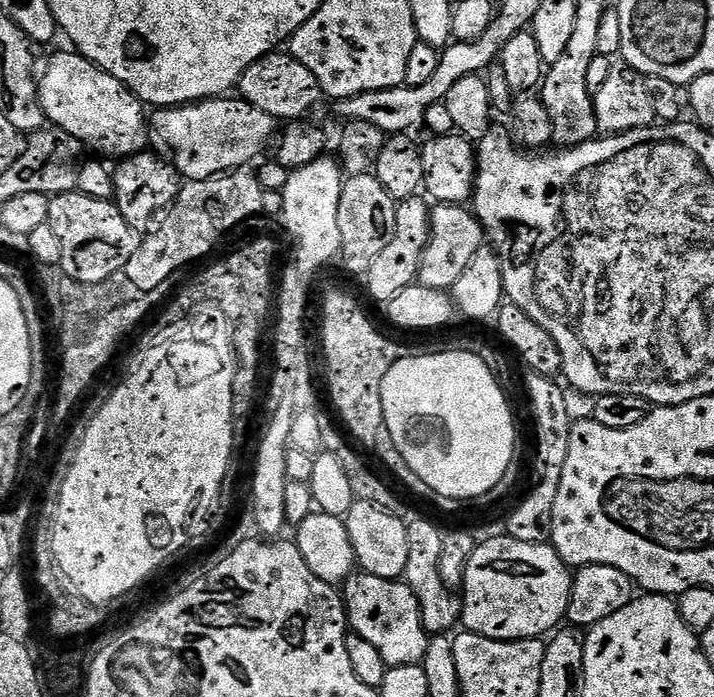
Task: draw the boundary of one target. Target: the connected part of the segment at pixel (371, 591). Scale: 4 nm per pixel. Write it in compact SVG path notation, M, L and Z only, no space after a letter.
M367 574L361 577L361 580L349 579L342 588L345 605L350 606L353 613L356 611L360 615L356 620L360 627L357 628L359 635L364 636L366 642L378 646L378 654L382 654L389 666L397 662L419 661L428 648L430 636L424 631L418 598L407 586L401 586L397 581L383 580Z

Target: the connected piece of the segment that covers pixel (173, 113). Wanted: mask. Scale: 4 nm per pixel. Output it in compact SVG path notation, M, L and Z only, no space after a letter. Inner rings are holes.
M236 96L212 97L192 104L155 109L150 116L153 145L158 146L157 151L161 155L169 156L170 162L187 181L208 180L212 176L223 175L253 163L252 160L261 154L266 144L271 143L277 131L276 126L278 128L277 119Z

